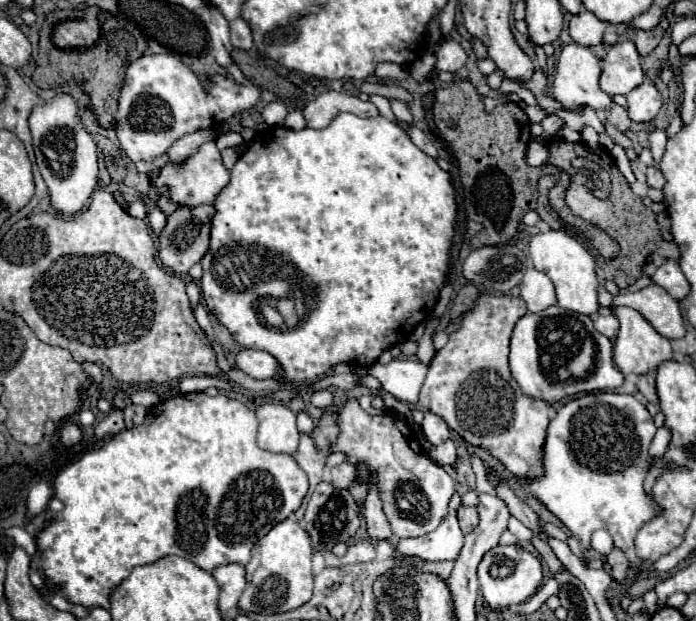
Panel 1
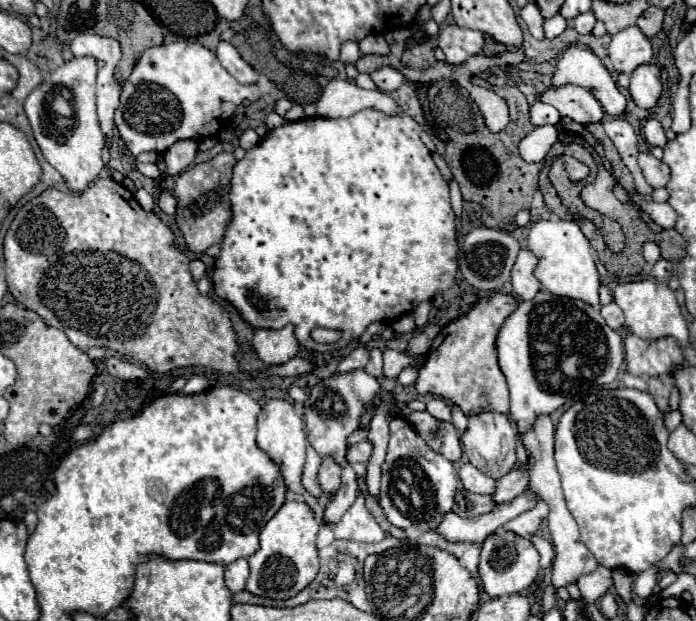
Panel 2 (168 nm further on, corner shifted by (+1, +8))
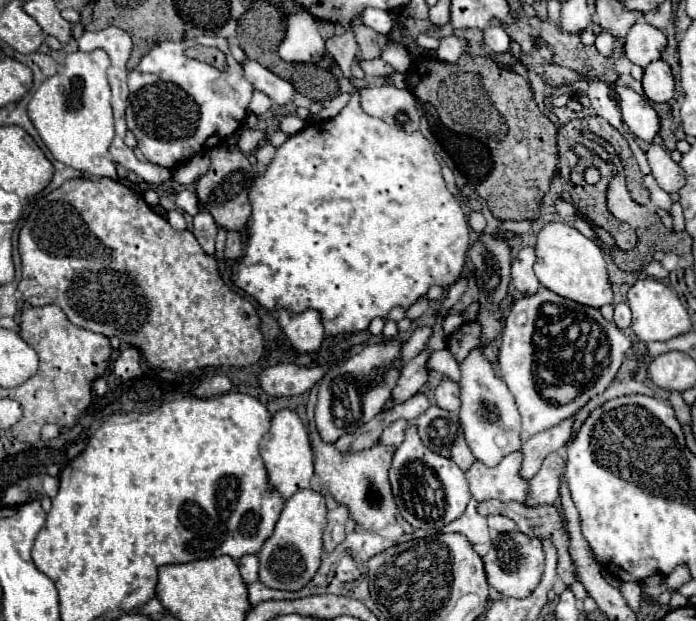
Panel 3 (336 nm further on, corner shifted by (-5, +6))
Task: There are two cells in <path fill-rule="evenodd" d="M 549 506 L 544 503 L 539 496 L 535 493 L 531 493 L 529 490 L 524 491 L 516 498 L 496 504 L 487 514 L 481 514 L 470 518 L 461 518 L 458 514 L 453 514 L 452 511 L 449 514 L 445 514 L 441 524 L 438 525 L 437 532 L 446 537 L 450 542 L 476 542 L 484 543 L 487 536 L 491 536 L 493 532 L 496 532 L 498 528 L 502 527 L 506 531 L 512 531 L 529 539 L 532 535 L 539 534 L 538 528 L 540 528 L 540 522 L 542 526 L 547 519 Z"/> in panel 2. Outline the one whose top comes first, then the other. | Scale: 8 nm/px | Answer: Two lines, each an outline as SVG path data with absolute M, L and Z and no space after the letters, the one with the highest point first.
M527 490L512 500L496 504L487 514L461 518L450 511L438 525L437 532L450 542L484 543L487 536L491 536L503 524L517 518L523 512L532 510L538 502L539 496Z
M539 499L539 502L536 503L532 510L523 512L523 514L506 522L501 527L506 531L515 532L518 536L529 539L530 536L539 534L538 528L540 528L540 522L542 522L543 526L547 519L546 516L548 516L548 508L549 506Z

